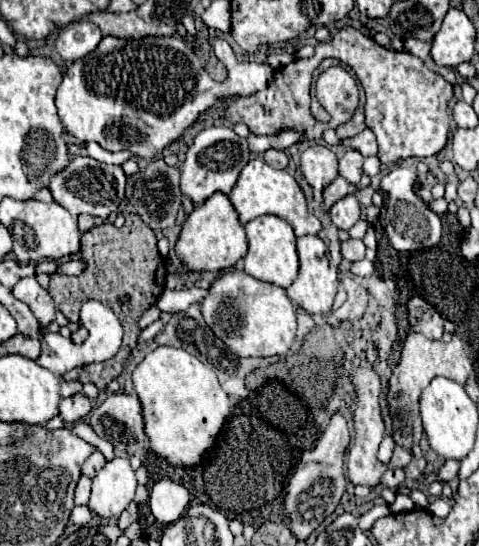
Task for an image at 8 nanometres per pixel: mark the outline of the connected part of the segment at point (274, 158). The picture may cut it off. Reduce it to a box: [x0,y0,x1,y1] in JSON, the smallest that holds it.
[264,149,288,169]

